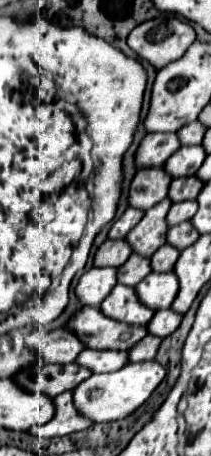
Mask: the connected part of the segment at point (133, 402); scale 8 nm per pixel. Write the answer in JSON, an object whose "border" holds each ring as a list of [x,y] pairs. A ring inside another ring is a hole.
{"border":[[[143,361],[143,363],[127,363],[123,369],[113,371],[113,373],[91,375],[87,381],[83,381],[73,391],[75,405],[85,417],[93,419],[95,423],[123,419],[123,417],[131,415],[137,407],[141,407],[149,399],[149,395],[163,381],[165,373],[167,371],[157,361]]]}

